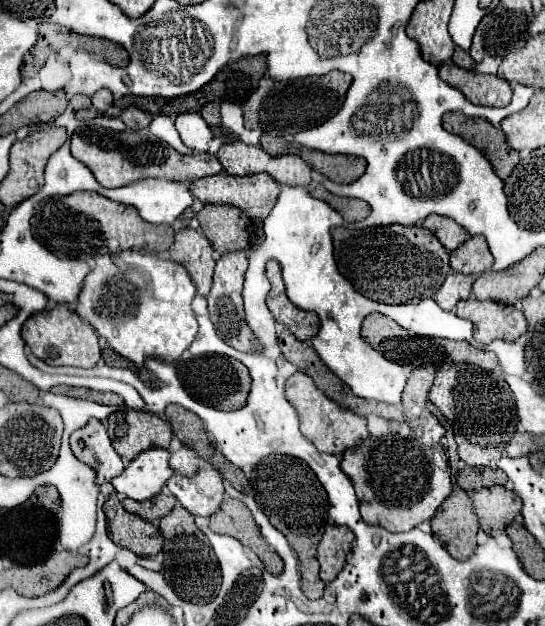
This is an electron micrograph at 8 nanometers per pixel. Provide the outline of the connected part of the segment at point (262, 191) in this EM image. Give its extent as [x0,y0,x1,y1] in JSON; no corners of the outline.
[189,173,279,219]

